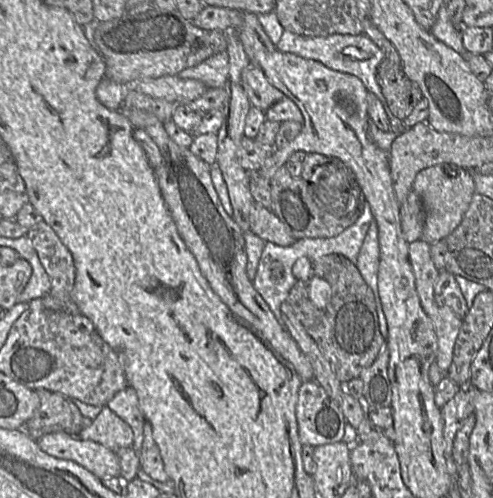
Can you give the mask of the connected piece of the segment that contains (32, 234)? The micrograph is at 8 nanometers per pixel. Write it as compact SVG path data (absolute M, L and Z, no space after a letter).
M44 221L31 228L26 236L32 241L33 248L49 276L49 294L61 302L62 311L72 316L79 314L80 311L71 297L76 270L69 249Z

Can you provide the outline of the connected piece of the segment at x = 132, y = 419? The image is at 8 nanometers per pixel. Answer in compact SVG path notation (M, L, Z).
M127 386L106 404L118 417L125 421L133 431L132 447L139 452L144 440L145 418L140 410L136 391Z

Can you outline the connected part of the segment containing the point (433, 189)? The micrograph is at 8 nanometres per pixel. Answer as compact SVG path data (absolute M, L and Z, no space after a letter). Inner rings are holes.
M452 164L421 170L415 177L413 190L420 197L425 212L421 240L430 245L446 239L459 226L476 193L472 172Z

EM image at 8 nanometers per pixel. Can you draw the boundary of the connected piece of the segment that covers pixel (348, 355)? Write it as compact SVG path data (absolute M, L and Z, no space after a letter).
M341 254L323 256L311 266L313 275L306 281L298 280L286 302L330 362L339 382L345 385L371 366L385 348L375 297L356 264Z

